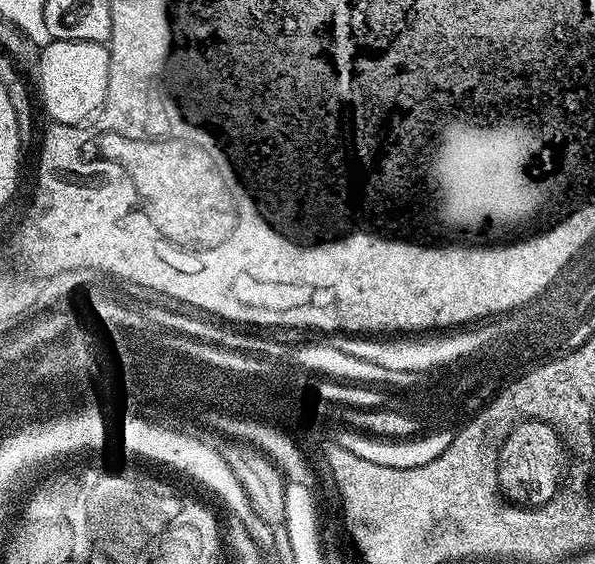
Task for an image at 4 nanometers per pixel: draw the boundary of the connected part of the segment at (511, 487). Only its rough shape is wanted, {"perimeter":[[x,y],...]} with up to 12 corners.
{"perimeter":[[519,421],[500,447],[494,489],[541,513],[565,451],[545,421]]}

